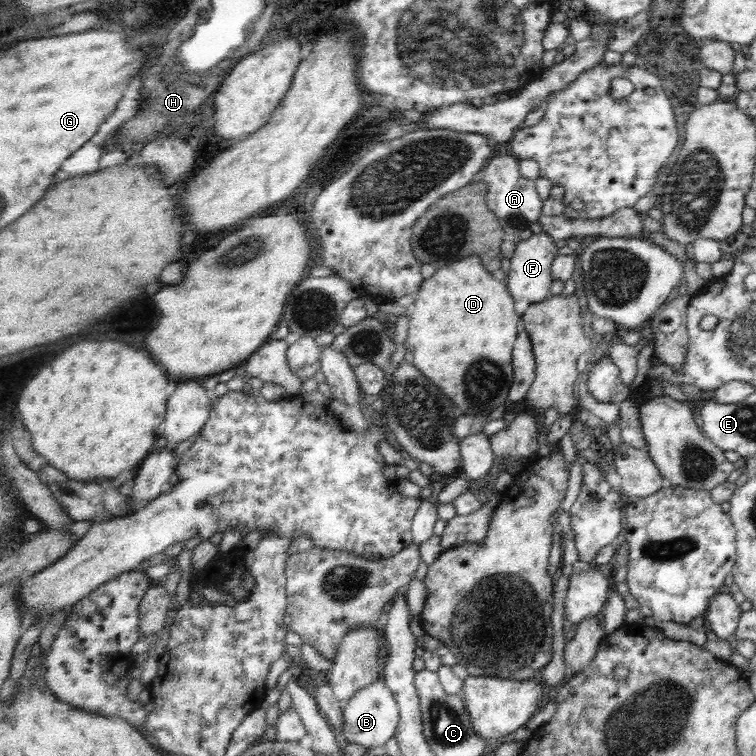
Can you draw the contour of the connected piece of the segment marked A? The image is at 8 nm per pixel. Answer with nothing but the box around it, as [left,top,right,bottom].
[473,153,545,238]

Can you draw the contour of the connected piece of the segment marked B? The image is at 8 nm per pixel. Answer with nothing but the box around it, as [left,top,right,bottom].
[342,678,402,748]

